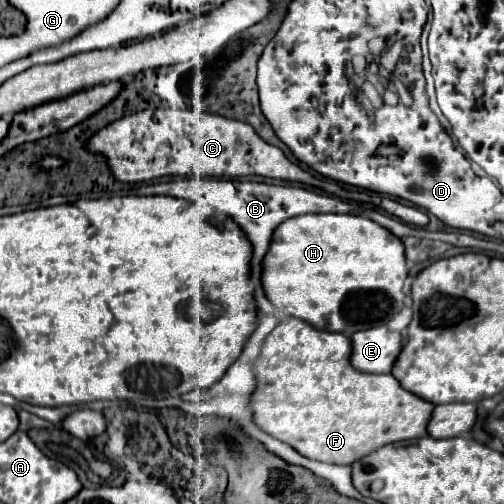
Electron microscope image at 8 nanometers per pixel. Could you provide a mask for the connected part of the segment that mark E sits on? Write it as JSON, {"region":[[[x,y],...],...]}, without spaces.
{"region":[[[385,326],[351,334],[351,364],[359,372],[373,374],[391,372],[399,350],[401,350],[399,332],[391,332]]]}

